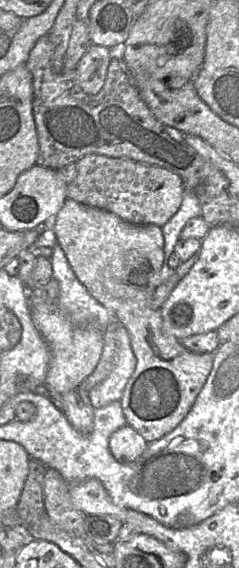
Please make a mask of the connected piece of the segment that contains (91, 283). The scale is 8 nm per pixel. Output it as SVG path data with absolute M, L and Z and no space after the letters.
M67 198L54 219L53 230L76 277L129 332L131 347L137 362L121 398L127 424L148 443L161 439L172 432L189 413L206 383L214 362L214 353L189 351L175 336L167 333L163 327L160 311L150 306L155 290L159 286L164 260L162 227L155 224L135 225L124 221L112 212Z

